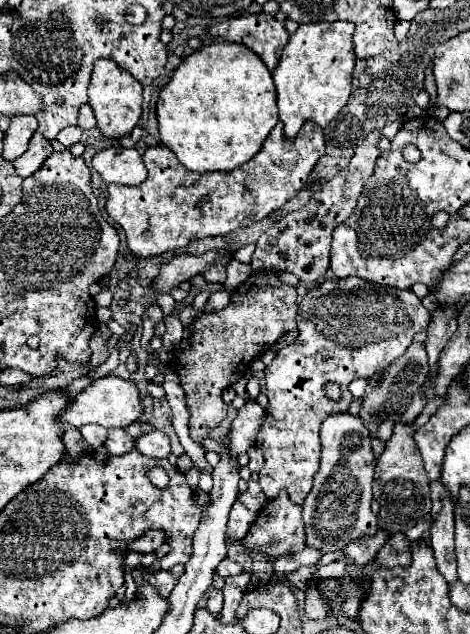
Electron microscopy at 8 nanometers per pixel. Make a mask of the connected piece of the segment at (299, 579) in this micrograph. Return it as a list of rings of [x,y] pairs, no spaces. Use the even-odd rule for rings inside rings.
[[[312,565],[312,567],[300,567],[296,573],[288,575],[288,581],[290,581],[290,585],[294,585],[296,589],[306,591],[306,579],[312,577],[314,571],[316,571],[316,565]]]

